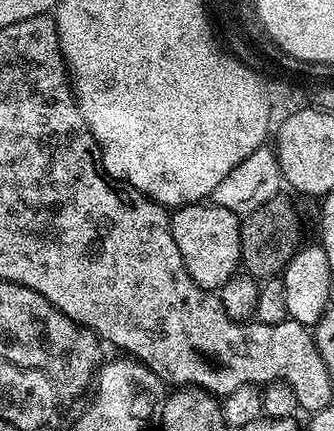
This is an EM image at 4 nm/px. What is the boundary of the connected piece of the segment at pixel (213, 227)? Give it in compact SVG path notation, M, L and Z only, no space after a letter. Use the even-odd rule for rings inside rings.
M211 201L189 203L171 212L172 236L178 245L186 272L202 289L219 292L230 277L237 274L240 261L240 222L241 216L230 213L225 207L215 207Z

